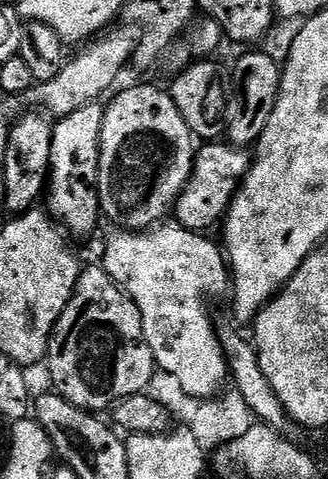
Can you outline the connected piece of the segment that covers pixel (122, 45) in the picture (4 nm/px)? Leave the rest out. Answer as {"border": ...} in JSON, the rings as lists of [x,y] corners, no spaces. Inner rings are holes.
{"border":[[[116,29],[86,44],[82,53],[77,53],[74,57],[72,54],[59,75],[55,75],[55,79],[34,84],[33,88],[23,95],[23,101],[29,104],[26,106],[36,107],[50,117],[60,119],[79,111],[79,107],[100,102],[100,97],[120,79],[121,72],[130,68],[133,52],[137,50],[138,30]]]}

